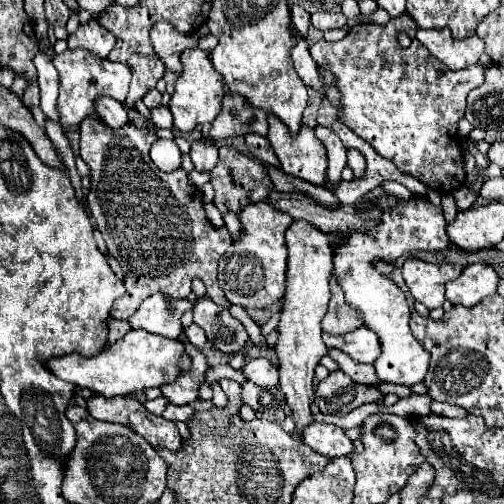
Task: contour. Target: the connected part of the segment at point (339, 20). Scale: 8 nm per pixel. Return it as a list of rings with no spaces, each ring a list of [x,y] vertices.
[[[314,13],[312,15],[312,25],[320,31],[336,29],[336,27],[346,25],[346,17],[344,17],[344,13]]]

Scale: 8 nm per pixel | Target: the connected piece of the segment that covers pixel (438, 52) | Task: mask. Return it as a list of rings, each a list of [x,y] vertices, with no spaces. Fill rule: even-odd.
[[[418,29],[416,39],[448,69],[466,69],[478,63],[484,53],[484,41],[476,35],[466,39],[454,39],[450,29]]]

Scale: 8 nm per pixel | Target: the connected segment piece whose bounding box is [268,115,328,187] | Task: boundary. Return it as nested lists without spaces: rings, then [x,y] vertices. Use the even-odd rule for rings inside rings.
[[[268,115],[268,125],[268,139],[280,159],[282,171],[324,187],[328,159],[324,145],[314,135],[314,129],[302,125],[300,133],[290,137],[286,125],[282,125],[282,121],[278,121],[274,115]]]

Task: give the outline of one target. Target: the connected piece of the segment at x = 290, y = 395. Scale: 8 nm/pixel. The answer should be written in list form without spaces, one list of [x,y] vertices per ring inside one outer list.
[[[294,221],[286,231],[288,245],[288,271],[286,271],[286,293],[282,315],[278,323],[280,337],[274,345],[280,359],[280,389],[292,409],[292,419],[296,423],[294,437],[302,441],[302,429],[312,423],[312,403],[314,403],[314,367],[326,355],[328,347],[322,341],[320,321],[328,311],[330,301],[330,273],[332,273],[332,247],[328,237],[308,221]]]

